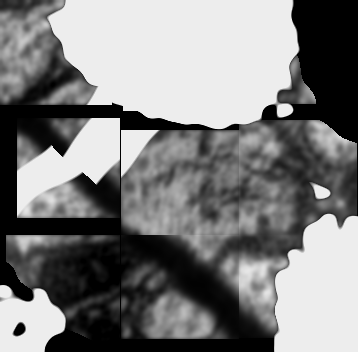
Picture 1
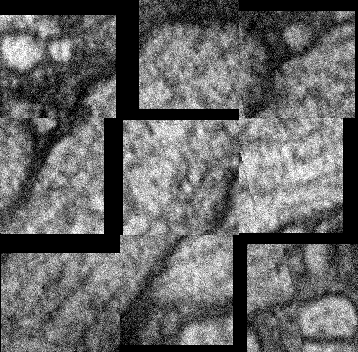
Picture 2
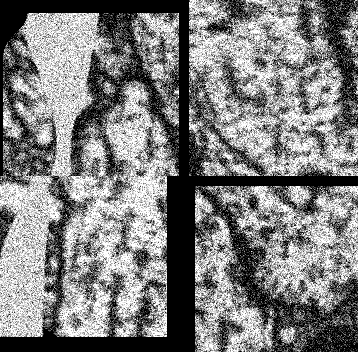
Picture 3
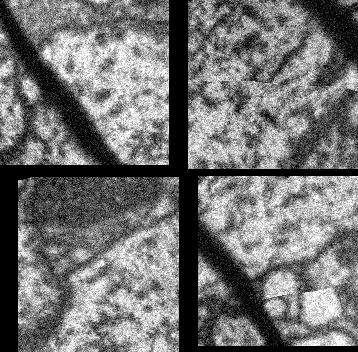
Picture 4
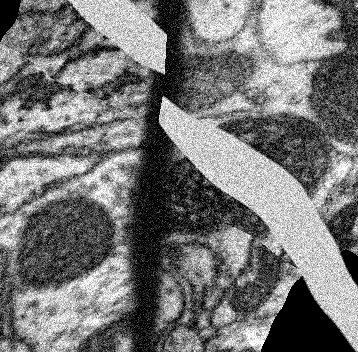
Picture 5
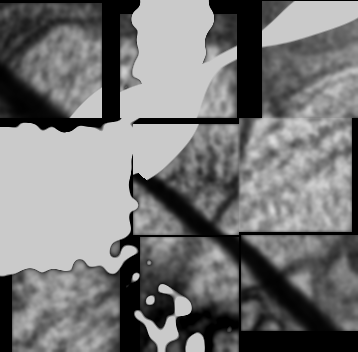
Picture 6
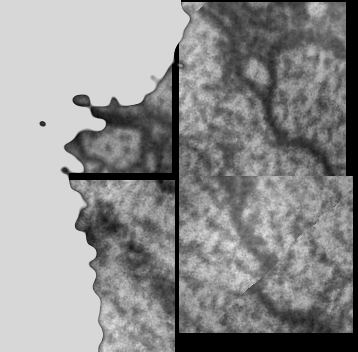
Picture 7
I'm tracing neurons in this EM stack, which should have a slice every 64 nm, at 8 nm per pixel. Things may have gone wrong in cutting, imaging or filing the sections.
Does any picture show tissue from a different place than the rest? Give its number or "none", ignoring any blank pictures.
5

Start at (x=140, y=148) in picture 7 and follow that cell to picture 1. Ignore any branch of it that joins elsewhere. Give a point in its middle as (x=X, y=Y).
(x=174, y=321)

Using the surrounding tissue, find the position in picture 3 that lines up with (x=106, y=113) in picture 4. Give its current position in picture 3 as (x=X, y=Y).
(x=303, y=211)

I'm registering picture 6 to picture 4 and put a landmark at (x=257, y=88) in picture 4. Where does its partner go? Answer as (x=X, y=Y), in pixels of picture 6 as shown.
(x=69, y=289)

